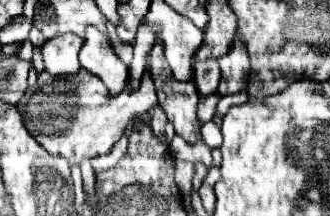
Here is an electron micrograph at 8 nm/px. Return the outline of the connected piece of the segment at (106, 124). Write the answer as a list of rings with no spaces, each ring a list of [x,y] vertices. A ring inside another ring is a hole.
[[[150,69],[140,77],[140,85],[132,87],[132,79],[126,81],[124,91],[110,95],[106,85],[94,75],[94,81],[82,83],[76,89],[58,91],[50,85],[28,89],[26,95],[18,101],[18,109],[26,129],[32,133],[40,145],[50,153],[60,153],[70,159],[94,157],[108,153],[112,145],[122,137],[124,129],[140,115],[148,113],[158,105],[156,89],[152,83]]]

